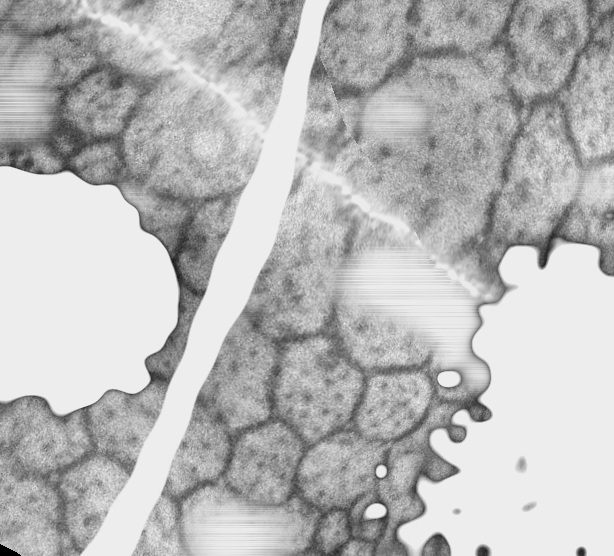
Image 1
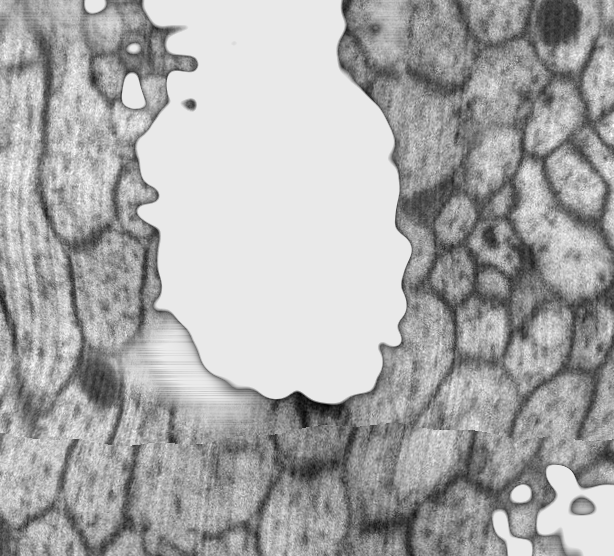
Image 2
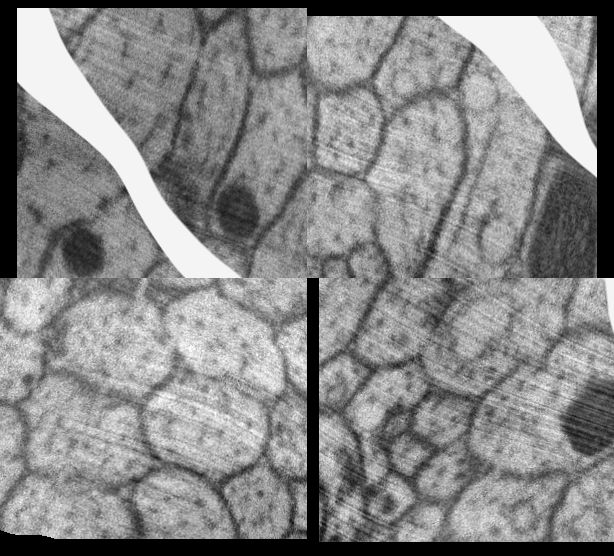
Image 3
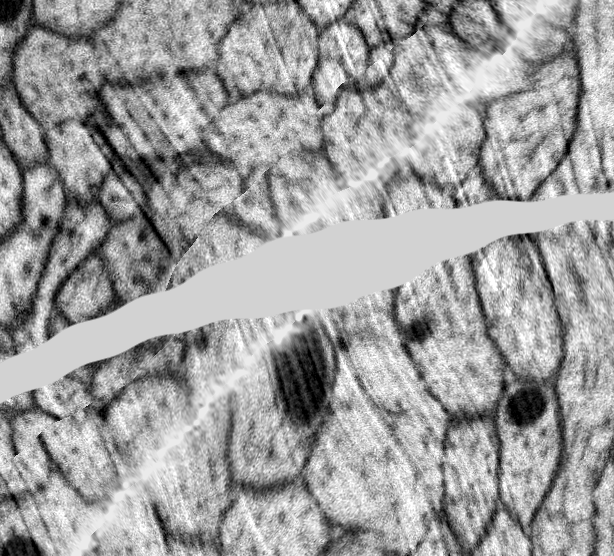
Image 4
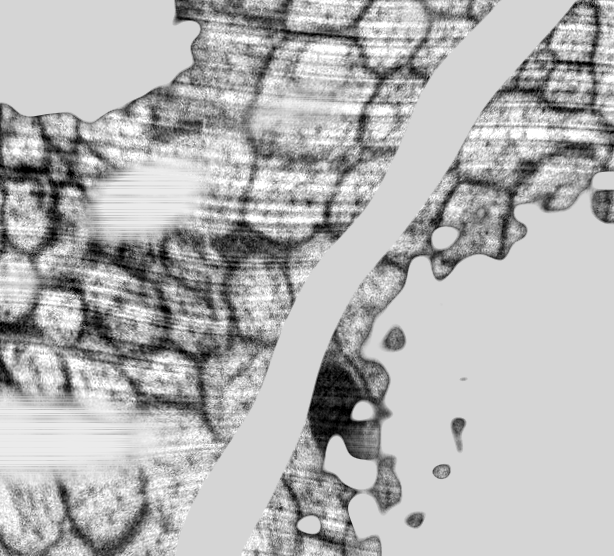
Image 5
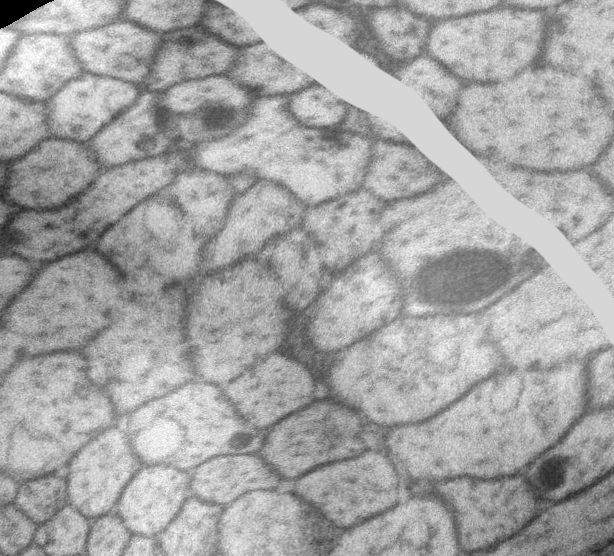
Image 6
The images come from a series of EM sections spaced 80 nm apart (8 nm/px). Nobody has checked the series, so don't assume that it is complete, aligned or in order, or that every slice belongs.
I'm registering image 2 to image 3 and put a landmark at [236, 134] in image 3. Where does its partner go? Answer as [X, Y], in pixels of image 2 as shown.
[72, 461]

